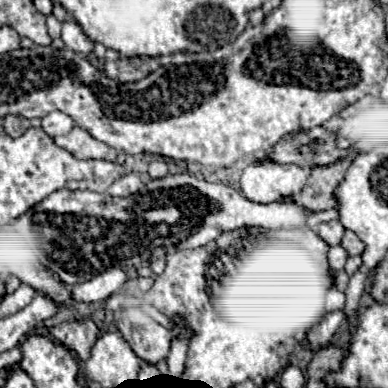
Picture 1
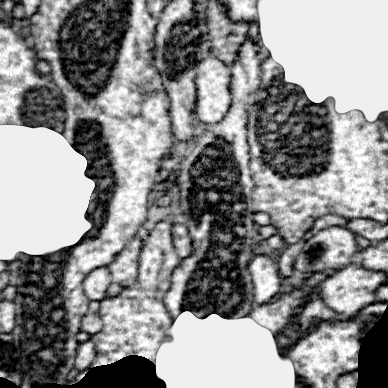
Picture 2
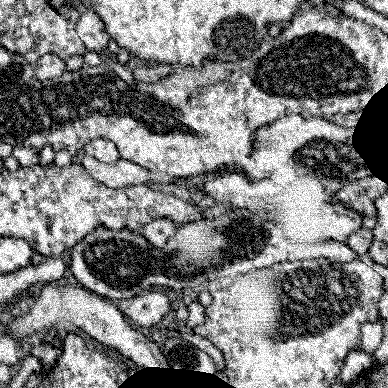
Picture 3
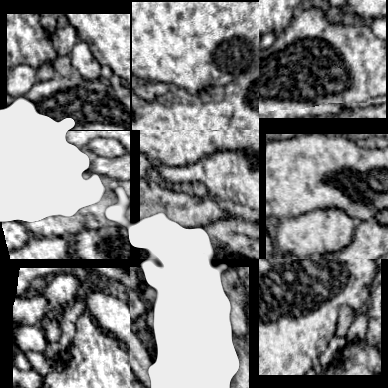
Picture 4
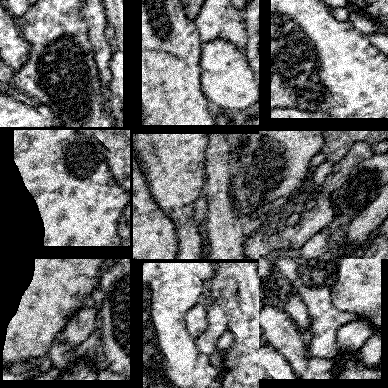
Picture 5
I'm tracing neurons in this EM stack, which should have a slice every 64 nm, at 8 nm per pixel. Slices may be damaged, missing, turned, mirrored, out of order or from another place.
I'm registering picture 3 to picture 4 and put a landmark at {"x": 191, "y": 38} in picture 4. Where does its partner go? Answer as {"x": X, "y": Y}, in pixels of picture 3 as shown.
{"x": 198, "y": 15}

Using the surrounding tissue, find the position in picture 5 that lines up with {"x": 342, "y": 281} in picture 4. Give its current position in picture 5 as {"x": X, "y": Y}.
{"x": 280, "y": 23}

